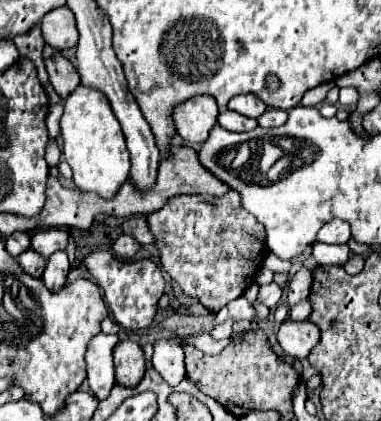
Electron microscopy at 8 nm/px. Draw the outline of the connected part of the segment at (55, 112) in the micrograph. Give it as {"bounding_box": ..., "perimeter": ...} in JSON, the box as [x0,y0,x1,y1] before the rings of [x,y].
{"bounding_box":[47,105,63,137],"perimeter":[[[53,105],[53,107],[49,109],[47,129],[49,129],[49,135],[51,135],[51,137],[57,137],[57,135],[59,135],[59,119],[61,119],[61,113],[63,113],[63,107],[61,107],[61,105]]]}

